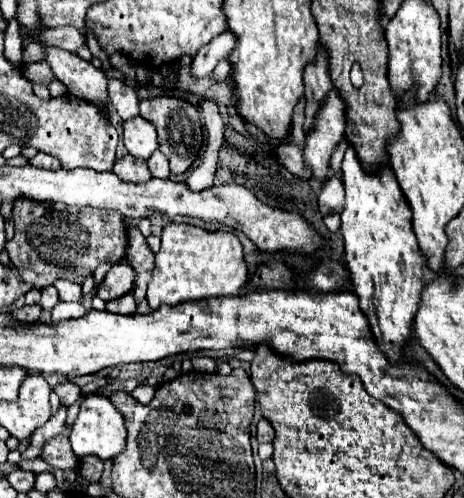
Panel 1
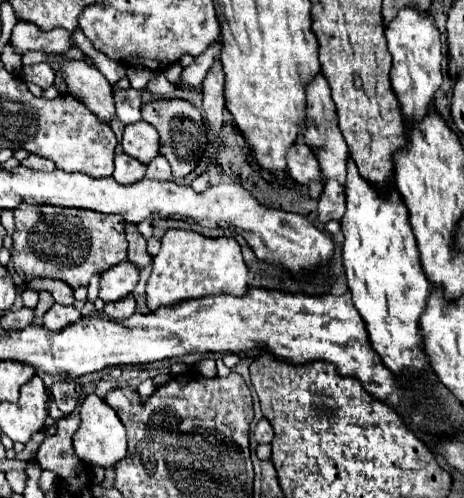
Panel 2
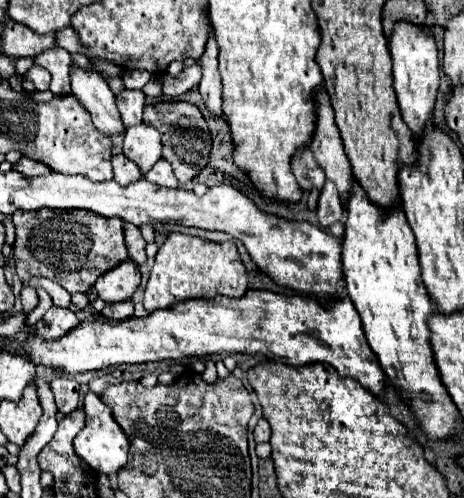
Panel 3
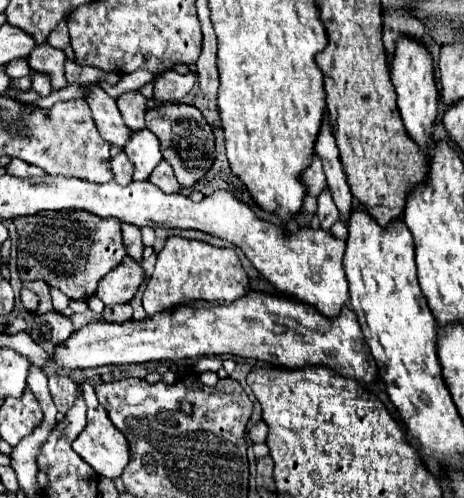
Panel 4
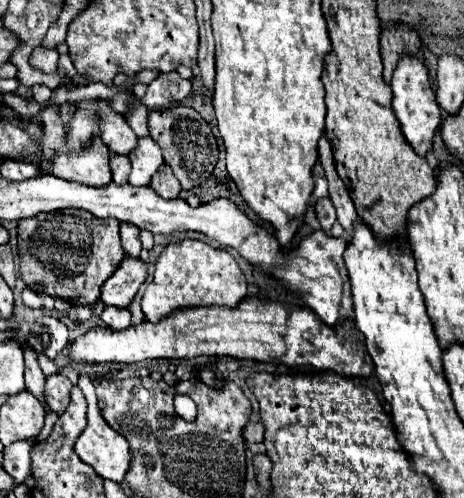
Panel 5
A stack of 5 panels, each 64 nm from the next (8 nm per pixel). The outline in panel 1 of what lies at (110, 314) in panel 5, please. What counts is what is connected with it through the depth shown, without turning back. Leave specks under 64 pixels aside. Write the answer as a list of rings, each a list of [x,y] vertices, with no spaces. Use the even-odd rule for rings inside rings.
[[[124,294],[122,298],[116,298],[116,300],[106,302],[106,310],[112,312],[112,314],[122,314],[122,316],[134,314],[134,312],[136,312],[134,296],[132,296],[132,294]]]

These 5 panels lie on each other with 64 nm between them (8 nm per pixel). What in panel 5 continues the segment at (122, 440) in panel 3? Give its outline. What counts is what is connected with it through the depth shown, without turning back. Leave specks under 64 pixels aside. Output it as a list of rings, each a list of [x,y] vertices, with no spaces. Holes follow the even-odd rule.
[[[78,376],[78,386],[80,390],[86,394],[88,400],[88,426],[86,430],[80,434],[78,442],[76,442],[76,454],[80,456],[82,462],[86,462],[88,466],[92,466],[96,470],[98,476],[102,476],[104,480],[114,480],[114,482],[122,482],[124,474],[130,468],[130,452],[128,452],[128,442],[124,436],[120,436],[118,432],[114,432],[102,418],[100,410],[98,410],[98,400],[96,400],[96,392],[94,392],[94,384],[88,376]]]

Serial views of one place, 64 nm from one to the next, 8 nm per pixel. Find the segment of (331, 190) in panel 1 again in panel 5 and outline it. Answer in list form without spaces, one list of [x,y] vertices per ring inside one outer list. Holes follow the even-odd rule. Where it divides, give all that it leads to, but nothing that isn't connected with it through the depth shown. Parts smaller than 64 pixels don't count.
[[[330,198],[318,200],[318,202],[316,202],[316,206],[314,206],[314,210],[316,210],[316,216],[318,216],[318,220],[320,220],[322,230],[324,230],[324,232],[328,232],[328,230],[332,228],[332,224],[336,222],[336,210],[332,208]]]

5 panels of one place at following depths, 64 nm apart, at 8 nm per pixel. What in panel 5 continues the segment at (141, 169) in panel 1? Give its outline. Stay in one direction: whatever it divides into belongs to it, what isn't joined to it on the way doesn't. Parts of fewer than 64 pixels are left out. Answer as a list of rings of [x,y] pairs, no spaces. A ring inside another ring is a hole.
[[[112,156],[110,158],[110,168],[112,168],[112,182],[114,184],[126,184],[128,182],[128,172],[130,172],[130,158],[128,156]]]

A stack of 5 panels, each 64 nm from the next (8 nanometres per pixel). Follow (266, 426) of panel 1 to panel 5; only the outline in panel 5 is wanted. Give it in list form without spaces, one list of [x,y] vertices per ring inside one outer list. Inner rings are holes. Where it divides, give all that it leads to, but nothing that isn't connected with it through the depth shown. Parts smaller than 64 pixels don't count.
[[[248,422],[248,424],[244,426],[242,436],[244,436],[244,440],[246,440],[248,444],[252,444],[252,442],[262,442],[262,440],[264,440],[264,426],[262,426],[260,422]]]

